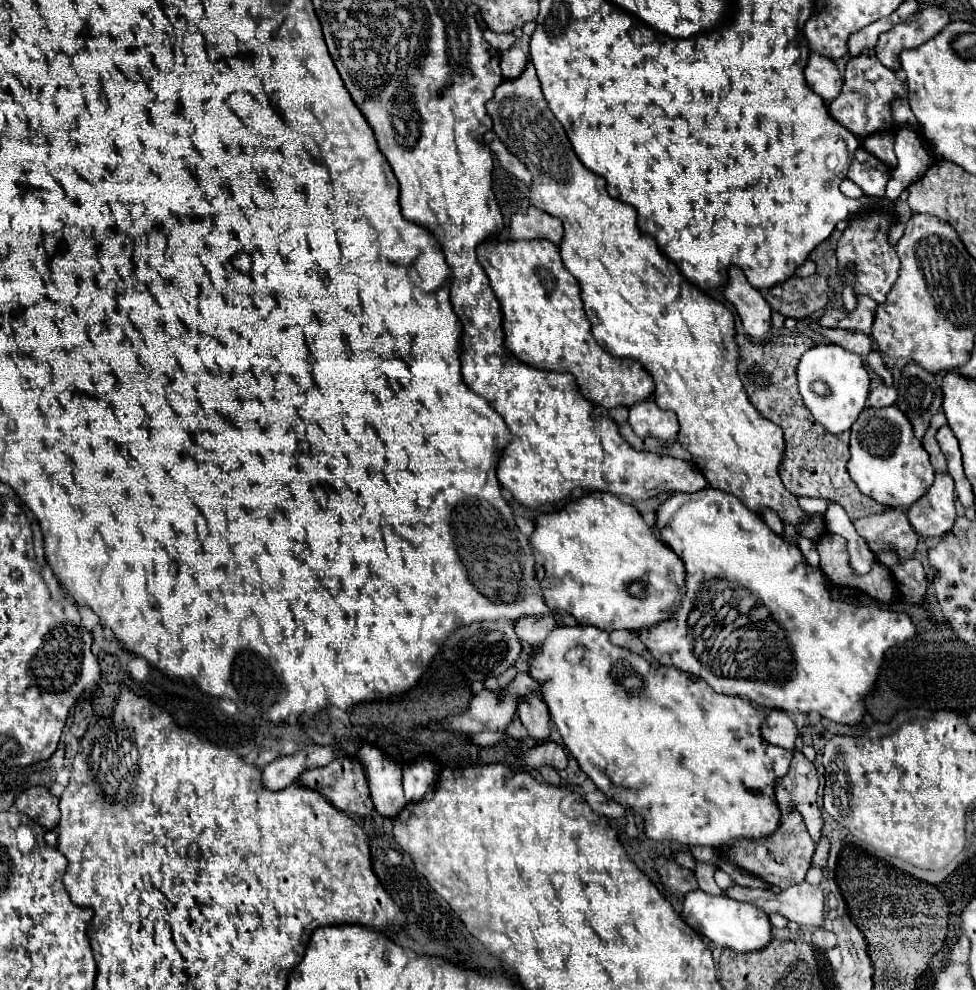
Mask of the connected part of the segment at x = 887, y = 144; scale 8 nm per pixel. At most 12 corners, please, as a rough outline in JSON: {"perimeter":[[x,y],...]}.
{"perimeter":[[874,133],[864,149],[890,169],[896,167],[894,133]]}

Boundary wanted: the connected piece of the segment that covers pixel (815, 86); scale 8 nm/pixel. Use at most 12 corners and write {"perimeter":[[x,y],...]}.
{"perimeter":[[812,53],[806,81],[814,93],[832,101],[842,75],[836,63]]}

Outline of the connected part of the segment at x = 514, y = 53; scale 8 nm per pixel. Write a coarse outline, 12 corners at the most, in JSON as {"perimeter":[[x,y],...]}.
{"perimeter":[[510,47],[502,53],[504,79],[516,79],[528,63],[522,49]]}

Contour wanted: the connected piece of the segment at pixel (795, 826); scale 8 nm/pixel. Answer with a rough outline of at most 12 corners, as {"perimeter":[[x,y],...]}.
{"perimeter":[[796,809],[774,835],[718,849],[738,869],[786,889],[814,855]]}

